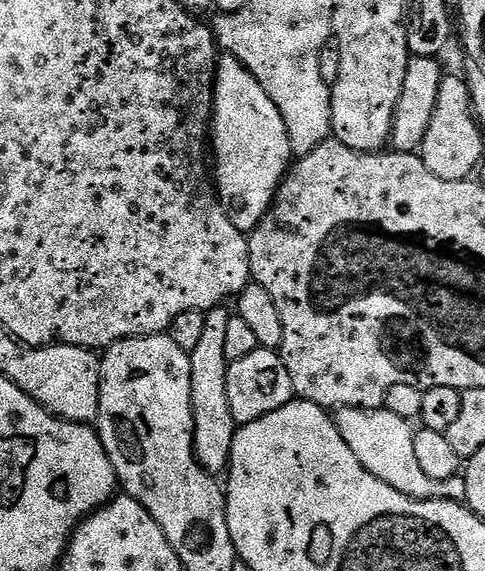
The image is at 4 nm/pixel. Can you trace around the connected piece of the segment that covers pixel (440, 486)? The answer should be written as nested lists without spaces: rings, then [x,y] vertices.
[[[343,407],[336,412],[335,422],[351,453],[355,453],[355,457],[359,457],[361,464],[379,477],[379,481],[391,485],[391,489],[399,489],[399,493],[412,499],[464,500],[464,478],[435,481],[435,477],[427,477],[427,473],[419,469],[413,444],[415,427],[410,420],[395,417],[395,413],[384,409],[365,411],[362,407]]]

